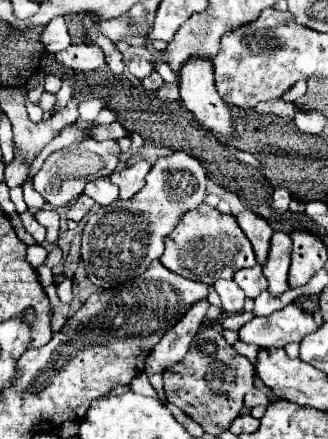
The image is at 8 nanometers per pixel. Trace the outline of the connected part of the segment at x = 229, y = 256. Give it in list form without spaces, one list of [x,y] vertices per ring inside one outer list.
[[[207,204],[197,206],[181,218],[175,230],[165,238],[165,252],[159,262],[183,278],[205,284],[213,284],[219,278],[229,280],[237,270],[257,264],[251,242],[245,238],[235,216],[221,214],[217,208]]]

